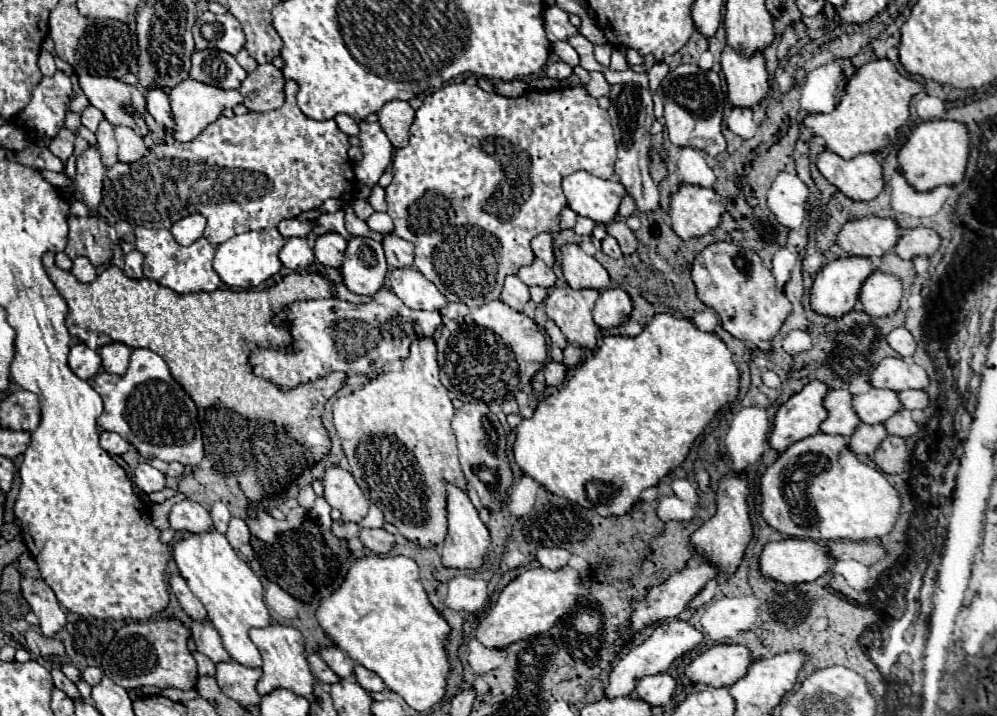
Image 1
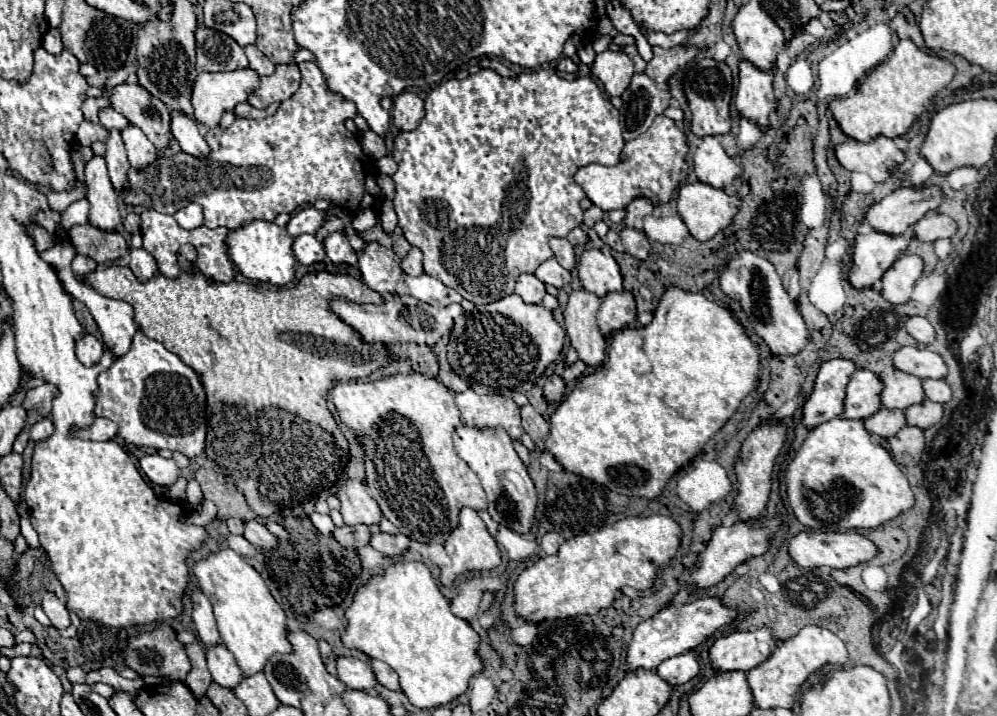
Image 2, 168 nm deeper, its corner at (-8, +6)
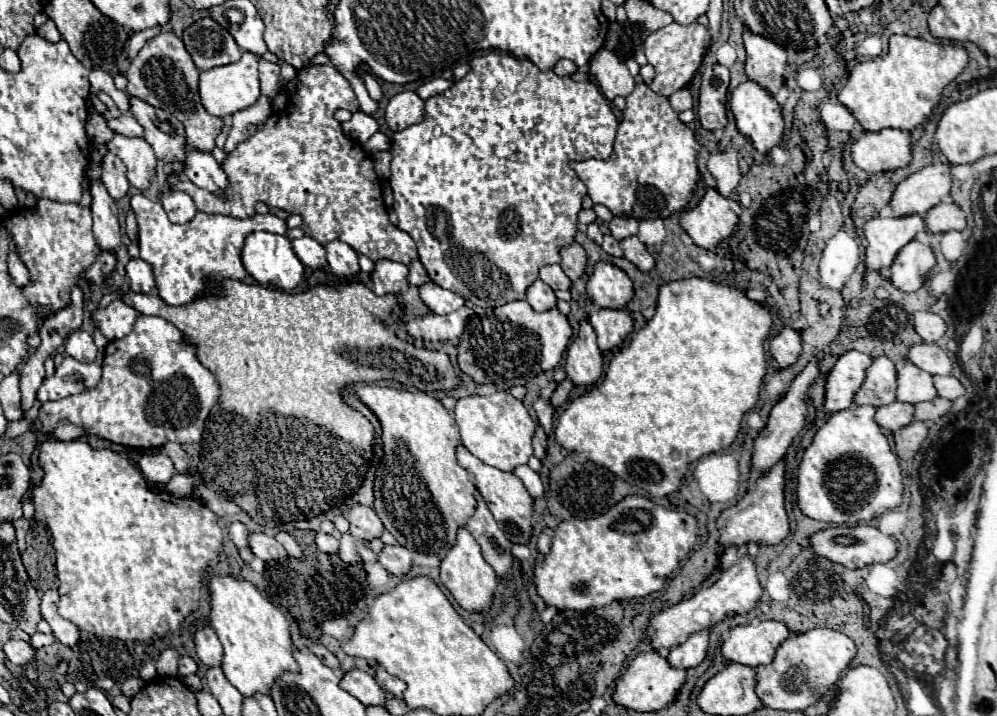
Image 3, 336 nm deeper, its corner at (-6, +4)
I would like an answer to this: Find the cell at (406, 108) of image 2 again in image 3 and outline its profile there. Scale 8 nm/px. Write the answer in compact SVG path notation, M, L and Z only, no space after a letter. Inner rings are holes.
M401 92L389 100L389 106L385 110L385 120L391 132L405 130L411 124L417 124L423 120L423 100L415 92Z

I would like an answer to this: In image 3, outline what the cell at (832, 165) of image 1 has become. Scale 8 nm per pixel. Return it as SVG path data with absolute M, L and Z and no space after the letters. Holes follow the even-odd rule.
M893 128L865 132L853 142L851 158L855 166L869 174L905 168L911 162L911 134Z

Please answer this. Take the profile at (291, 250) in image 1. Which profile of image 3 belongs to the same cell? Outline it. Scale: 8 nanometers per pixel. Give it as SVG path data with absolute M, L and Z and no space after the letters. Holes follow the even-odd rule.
M311 236L295 238L293 240L293 250L295 250L297 258L309 268L323 268L323 266L327 266L327 258L325 258L323 246L319 242L315 242Z

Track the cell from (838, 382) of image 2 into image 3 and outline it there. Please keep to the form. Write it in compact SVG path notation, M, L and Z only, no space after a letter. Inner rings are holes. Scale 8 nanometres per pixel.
M845 352L837 358L825 380L825 412L833 414L853 406L853 396L865 380L865 370L873 362L863 352Z

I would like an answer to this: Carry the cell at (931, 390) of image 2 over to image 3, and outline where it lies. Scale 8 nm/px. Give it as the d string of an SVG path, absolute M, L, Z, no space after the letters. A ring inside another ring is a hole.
M935 376L933 378L935 382L935 388L937 388L937 394L941 398L947 398L947 400L955 400L959 396L965 394L965 388L963 384L955 378L955 376Z

